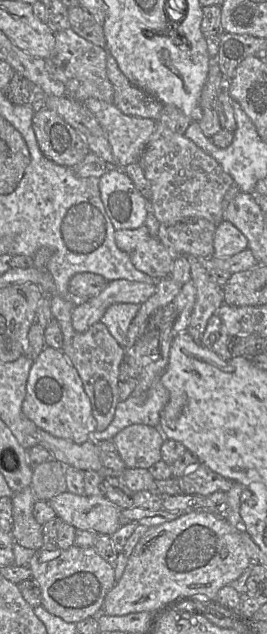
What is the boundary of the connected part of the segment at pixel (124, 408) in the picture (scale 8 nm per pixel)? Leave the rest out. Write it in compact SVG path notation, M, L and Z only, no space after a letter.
M157 379L145 397L130 396L119 401L110 425L104 431L91 433L88 441L112 440L117 433L132 424L159 427L161 413L168 402L169 392Z

